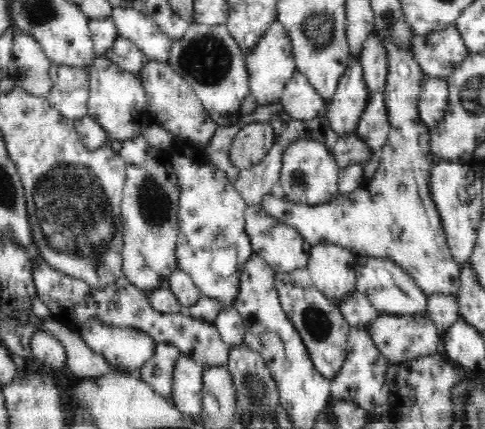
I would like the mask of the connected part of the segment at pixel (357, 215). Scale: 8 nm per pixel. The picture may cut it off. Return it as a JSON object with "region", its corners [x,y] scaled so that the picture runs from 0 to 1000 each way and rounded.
{"region":[[[786,75],[777,84],[794,105],[804,145],[796,205],[790,212],[800,254],[804,303],[792,338],[777,354],[781,382],[771,410],[753,415],[753,424],[740,431],[732,448],[699,455],[691,459],[691,466],[672,476],[604,476],[586,459],[571,459],[571,455],[555,450],[542,459],[534,478],[567,513],[612,536],[627,552],[629,564],[641,573],[693,569],[720,580],[736,597],[804,601],[806,608],[827,618],[854,648],[872,683],[882,690],[893,683],[940,690],[946,683],[953,625],[940,615],[932,592],[926,590],[905,497],[893,480],[882,399],[897,361],[887,345],[887,303],[874,296],[862,256],[864,214],[878,179],[843,112],[827,112],[827,107],[810,103],[806,93],[794,93],[794,84]]]}

